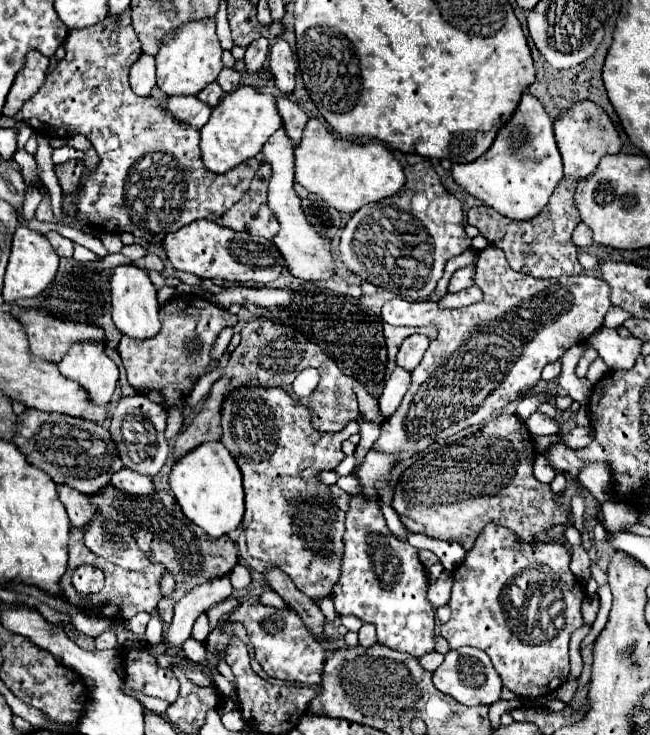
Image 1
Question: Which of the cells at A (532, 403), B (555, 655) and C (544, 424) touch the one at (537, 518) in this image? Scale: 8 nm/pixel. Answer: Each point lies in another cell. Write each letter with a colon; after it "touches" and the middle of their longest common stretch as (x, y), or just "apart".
A: touches (520, 417)
B: touches (507, 529)
C: touches (527, 428)

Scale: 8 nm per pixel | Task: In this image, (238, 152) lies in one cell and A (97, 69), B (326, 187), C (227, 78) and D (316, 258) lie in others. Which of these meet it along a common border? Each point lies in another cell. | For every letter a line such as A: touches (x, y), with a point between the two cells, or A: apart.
A: touches (214, 171)
B: apart
C: touches (232, 89)
D: touches (269, 137)

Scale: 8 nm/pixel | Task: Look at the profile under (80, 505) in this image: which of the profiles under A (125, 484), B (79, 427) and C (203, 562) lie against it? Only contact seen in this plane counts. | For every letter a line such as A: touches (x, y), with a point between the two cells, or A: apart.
A: apart
B: touches (72, 487)
C: touches (90, 503)

